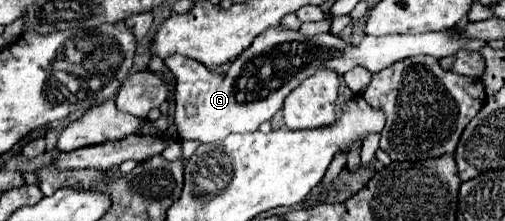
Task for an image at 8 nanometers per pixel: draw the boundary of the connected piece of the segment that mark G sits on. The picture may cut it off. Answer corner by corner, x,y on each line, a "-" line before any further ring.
284,25
268,27
262,31
252,45
242,51
230,69
222,75
208,71
198,61
188,57
168,57
166,65
176,75
176,127
180,141
192,139
198,143
216,143
230,133
256,131
264,121
270,121
276,111
282,109
284,99
294,91
306,77
320,69
330,69
338,75
348,73
354,67
364,67
370,73
378,73
396,61
414,55
432,55
436,59
456,53
458,49
480,51
486,43
464,41
454,31
420,33
420,35
366,35
358,45
344,45
338,35
302,35
300,31
286,29

